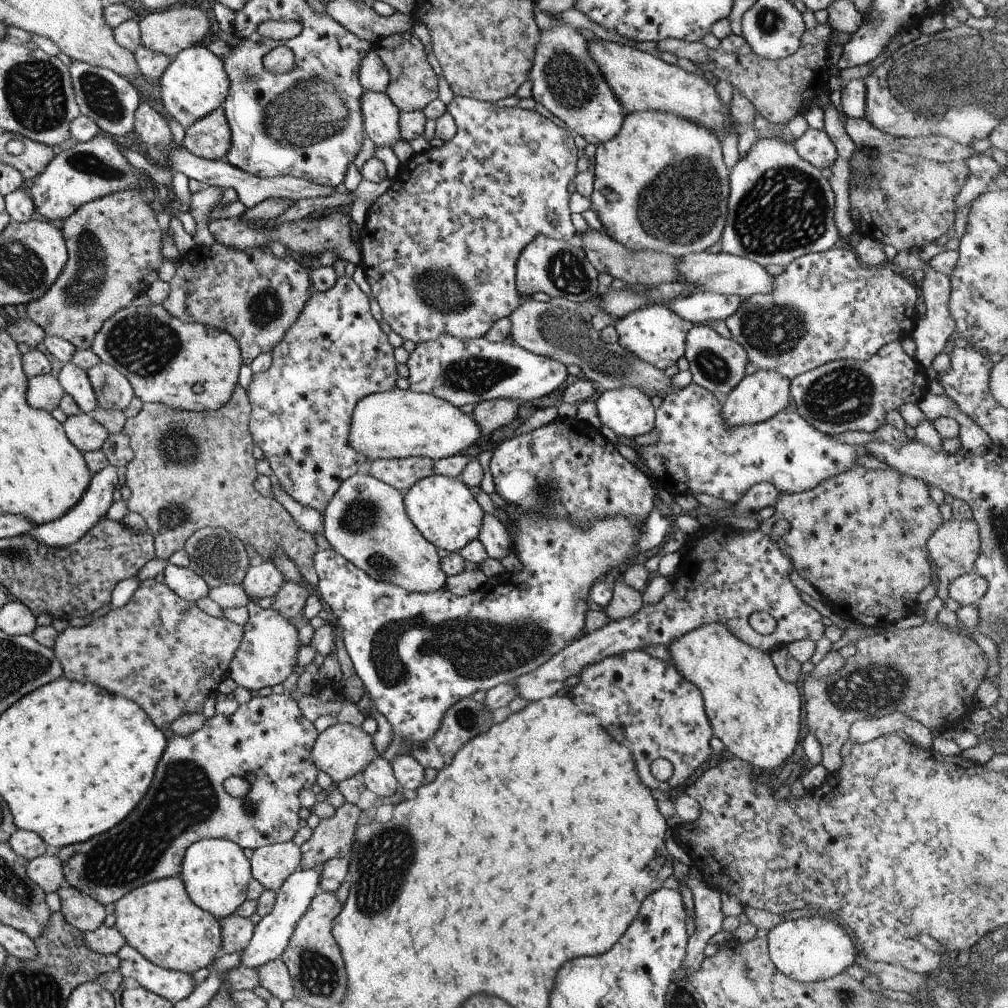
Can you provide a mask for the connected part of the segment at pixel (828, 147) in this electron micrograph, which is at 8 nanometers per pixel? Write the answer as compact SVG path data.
M808 127L800 138L793 141L793 146L805 162L819 170L830 169L837 158L836 148L823 129L814 130Z

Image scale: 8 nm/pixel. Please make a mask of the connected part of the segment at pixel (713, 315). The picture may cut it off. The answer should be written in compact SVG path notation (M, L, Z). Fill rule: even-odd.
M693 291L685 298L679 296L679 298L671 300L665 306L693 325L705 325L716 320L725 320L731 316L741 306L741 300L741 297L735 295Z

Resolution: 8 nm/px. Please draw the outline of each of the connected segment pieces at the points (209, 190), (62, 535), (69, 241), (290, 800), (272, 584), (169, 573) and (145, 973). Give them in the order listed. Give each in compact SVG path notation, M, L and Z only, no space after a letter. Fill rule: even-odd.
M208 186L192 193L188 212L195 222L195 233L192 236L195 245L206 247L214 244L209 236L208 215L219 203L223 190L220 186Z
M107 465L103 470L92 474L89 480L85 492L82 494L82 498L69 509L65 514L62 514L54 521L41 523L40 525L27 530L26 534L33 540L37 540L39 544L45 544L45 546L51 546L51 548L65 548L69 544L73 544L75 540L79 540L85 532L89 530L107 512L107 508L111 506L113 498L111 493L113 488L117 485L117 468L115 466Z
M133 186L86 202L62 220L60 231L66 246L67 260L61 274L41 298L25 304L26 316L43 330L44 336L61 338L77 350L90 349L93 337L105 320L129 305L133 298L144 294L157 279L157 270L162 263L159 250L162 232L155 220L153 199L152 192L147 189L144 191L141 186Z
M262 692L254 694L249 699L249 702L241 703L240 705L238 704L237 710L235 710L231 716L213 715L212 717L205 719L201 728L198 728L195 732L189 734L189 736L179 736L175 734L169 736L165 745L165 750L155 767L153 778L147 787L147 792L142 796L141 800L137 803L137 806L135 806L129 814L125 816L119 824L113 825L109 830L106 830L97 836L93 836L93 838L85 840L85 842L61 847L54 851L54 855L57 856L59 862L61 862L64 885L76 888L79 892L96 900L101 906L105 906L119 900L121 896L131 889L137 888L145 883L178 876L184 850L199 839L225 839L234 842L242 849L247 847L251 848L251 850L265 845L291 841L293 834L295 834L299 828L300 818L298 812L301 806L298 794L301 792L301 788L310 789L311 784L314 783L315 776L317 776L317 769L313 766L313 762L309 760L309 752L311 752L311 748L317 735L316 728L313 727L313 724L309 722L309 720L301 715L297 703L292 698L289 698L286 692L283 692L282 694ZM248 773L252 774L252 781L247 796L243 796L243 798L234 798L225 792L222 784L225 778L228 776L243 776L244 774L246 776Z
M263 561L255 567L249 567L244 574L240 587L249 598L261 598L273 596L284 579L271 561Z
M167 562L162 573L167 588L183 600L195 603L199 598L207 597L206 582L188 566L183 568Z
M127 944L119 948L115 956L119 959L117 969L123 978L133 978L141 988L172 1004L187 998L194 990L195 982L190 974L155 966Z

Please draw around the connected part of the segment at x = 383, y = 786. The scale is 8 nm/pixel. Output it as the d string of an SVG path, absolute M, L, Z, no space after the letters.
M378 755L373 758L362 771L364 788L376 794L378 798L391 796L398 787L398 782L392 773L392 768L387 760Z

